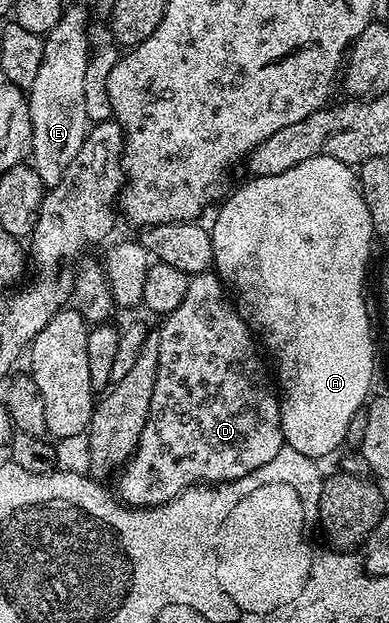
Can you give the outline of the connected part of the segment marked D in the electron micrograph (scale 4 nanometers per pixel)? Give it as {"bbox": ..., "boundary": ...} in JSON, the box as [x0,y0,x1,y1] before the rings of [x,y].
{"bbox":[117,272,285,508],"boundary":[[[213,272],[192,275],[187,284],[187,294],[183,296],[181,303],[175,308],[175,312],[164,315],[162,322],[165,323],[162,324],[161,330],[159,329],[157,334],[159,340],[159,372],[155,380],[155,392],[151,396],[149,419],[139,436],[139,444],[135,448],[135,452],[129,457],[129,461],[125,463],[120,471],[119,477],[121,479],[117,482],[117,490],[121,493],[119,495],[120,501],[129,508],[148,508],[160,505],[163,502],[169,502],[185,490],[201,484],[197,482],[233,482],[236,478],[245,478],[248,474],[263,469],[268,462],[273,462],[276,458],[279,458],[285,446],[285,437],[281,427],[281,404],[274,387],[273,390],[269,387],[269,378],[271,382],[270,367],[269,370],[265,367],[265,362],[261,359],[262,351],[259,349],[259,342],[254,331],[250,330],[249,325],[237,313],[237,307],[227,297],[226,287],[220,277]]]}

